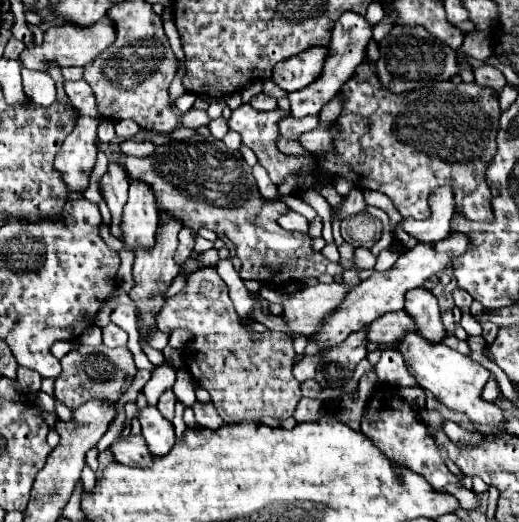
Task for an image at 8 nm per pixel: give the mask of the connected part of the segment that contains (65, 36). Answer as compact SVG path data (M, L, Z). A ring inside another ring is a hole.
M107 16L101 18L97 24L91 24L89 28L69 28L69 24L61 24L61 26L53 26L49 30L45 30L43 44L27 46L19 54L19 60L27 70L39 70L39 72L45 72L49 62L53 62L61 68L63 66L85 66L85 64L93 62L99 52L109 48L109 44L113 44L113 40L115 40L115 28Z

